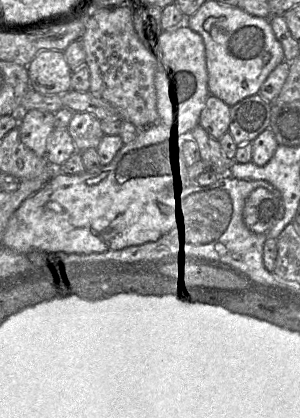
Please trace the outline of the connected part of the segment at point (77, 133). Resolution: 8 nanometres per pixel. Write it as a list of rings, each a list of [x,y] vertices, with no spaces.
[[[86,112],[74,113],[67,129],[73,139],[76,152],[97,148],[104,136],[100,120]]]

